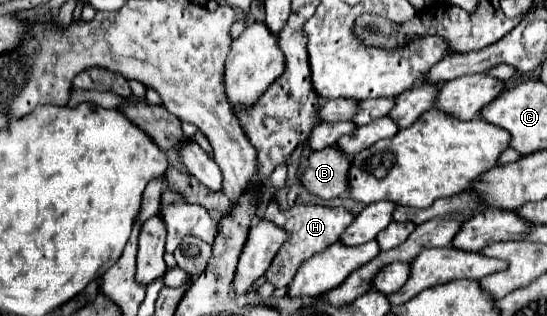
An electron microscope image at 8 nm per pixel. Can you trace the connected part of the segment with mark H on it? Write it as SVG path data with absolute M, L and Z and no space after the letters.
M295 205L291 209L273 209L271 213L265 215L265 219L273 221L277 227L285 229L287 235L289 235L289 239L283 243L283 247L279 249L279 253L275 255L271 267L265 273L267 281L275 289L279 289L279 287L285 287L293 279L297 267L303 261L307 261L315 253L321 253L329 245L333 245L355 217L349 211L341 209L341 207L333 209L333 207L321 207L321 205Z

